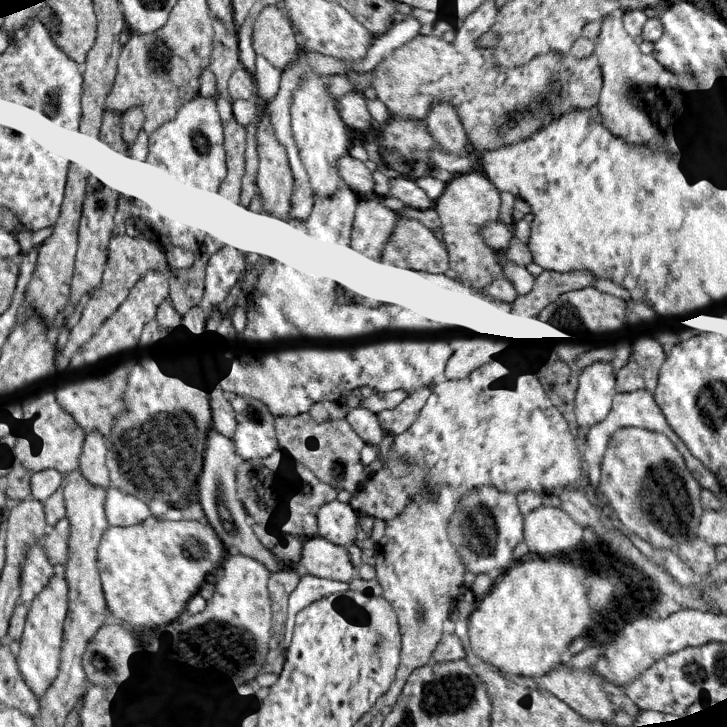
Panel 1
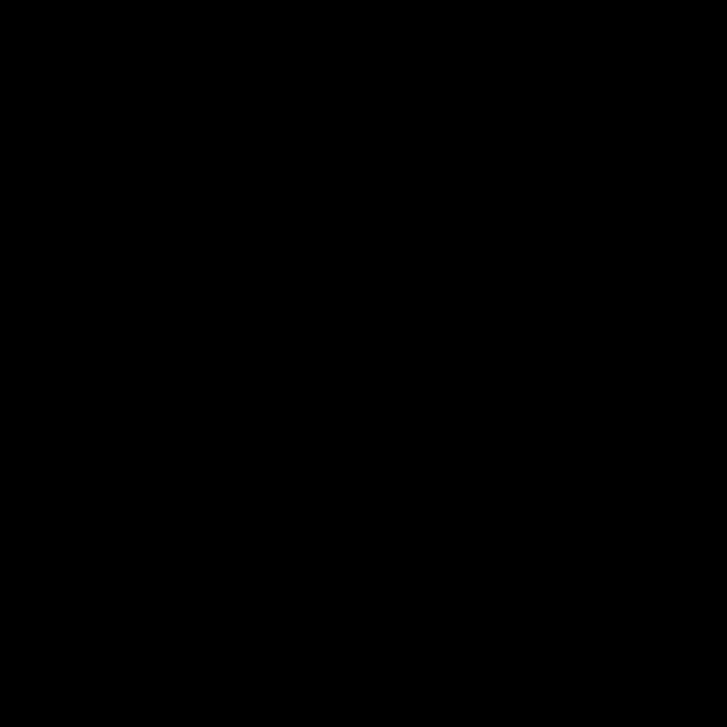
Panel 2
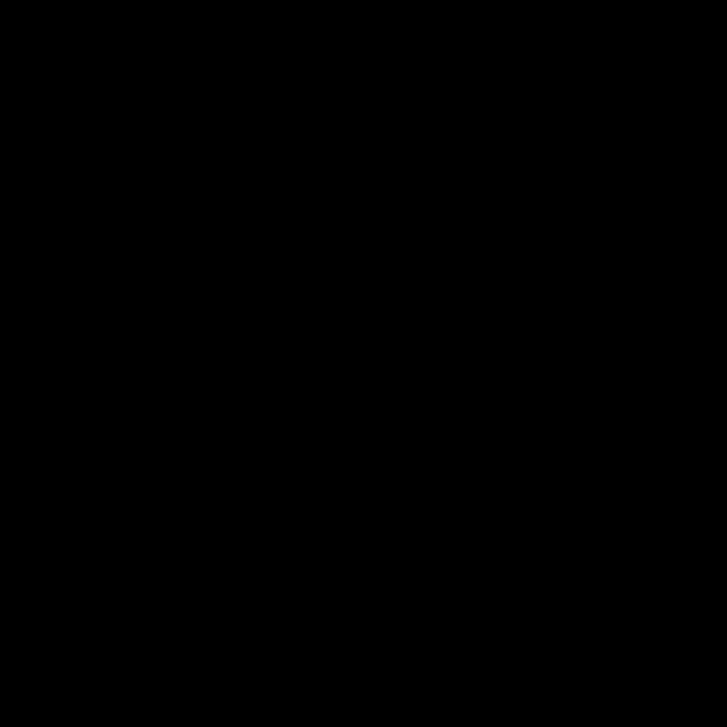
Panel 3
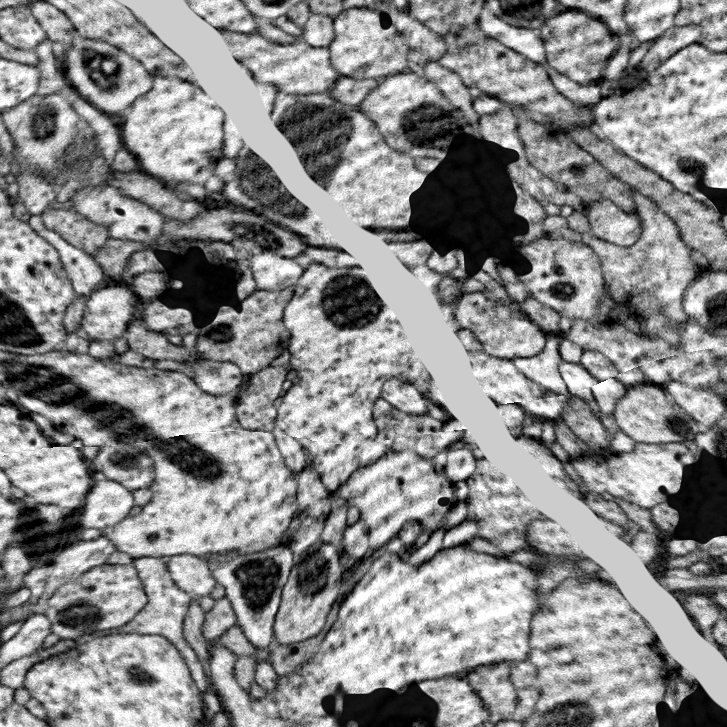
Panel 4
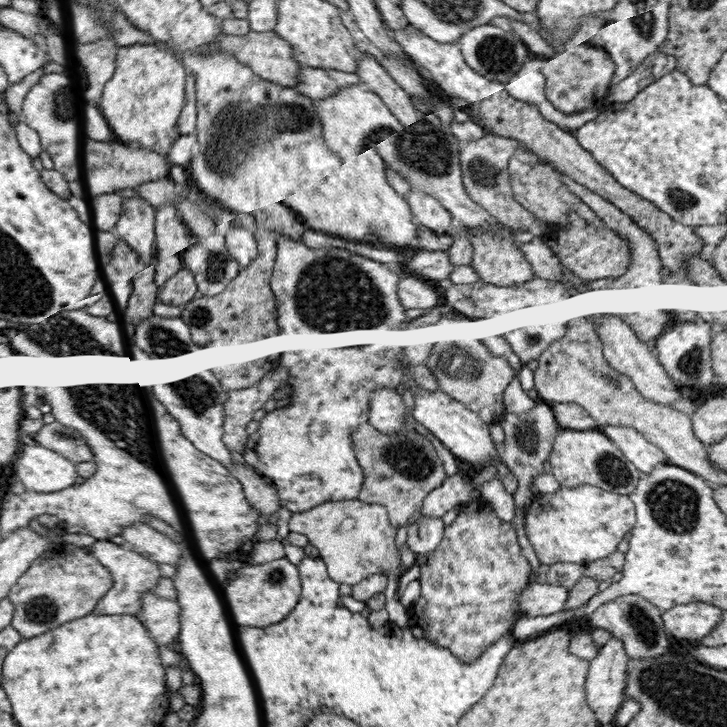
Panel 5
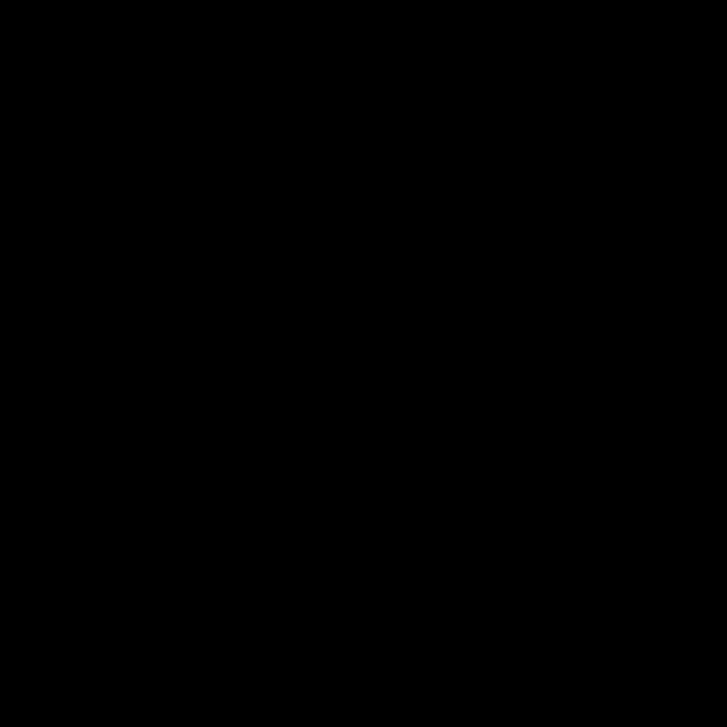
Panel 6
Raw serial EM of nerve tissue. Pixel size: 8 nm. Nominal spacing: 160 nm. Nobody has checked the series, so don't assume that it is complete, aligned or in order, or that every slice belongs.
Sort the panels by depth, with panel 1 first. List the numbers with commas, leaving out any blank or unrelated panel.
1, 4, 5

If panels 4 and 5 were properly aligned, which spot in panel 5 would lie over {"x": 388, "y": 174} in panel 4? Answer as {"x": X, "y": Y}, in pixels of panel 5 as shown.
{"x": 363, "y": 183}

